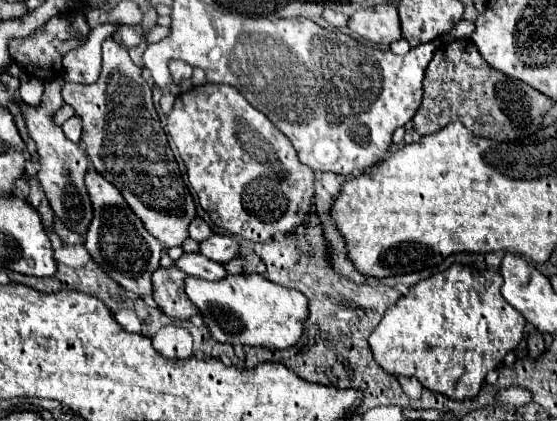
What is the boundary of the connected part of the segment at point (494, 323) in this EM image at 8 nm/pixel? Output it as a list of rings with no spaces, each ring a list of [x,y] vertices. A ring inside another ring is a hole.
[[[453,264],[449,269],[419,281],[409,289],[407,295],[403,295],[387,309],[385,317],[371,333],[369,347],[373,359],[387,373],[415,377],[423,387],[435,393],[443,393],[449,399],[461,401],[475,397],[481,389],[481,383],[485,381],[485,375],[495,369],[503,357],[523,339],[525,317],[501,297],[499,289],[501,275],[498,271],[479,272],[462,264]]]

